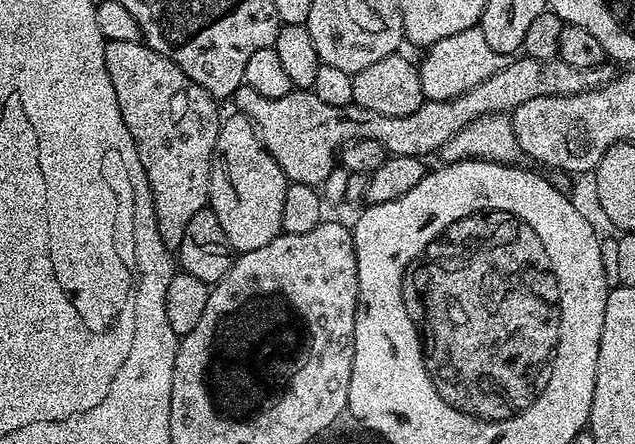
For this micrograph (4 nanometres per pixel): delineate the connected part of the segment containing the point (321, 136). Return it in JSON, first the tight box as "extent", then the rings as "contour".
{"extent":[234,55,614,186],"contour":[[[521,55],[513,59],[498,74],[490,74],[486,82],[478,82],[474,90],[466,90],[458,98],[449,100],[430,100],[424,103],[414,114],[405,116],[391,116],[390,114],[378,114],[375,110],[366,110],[362,106],[351,103],[341,108],[326,106],[322,98],[318,98],[311,90],[294,90],[290,94],[282,94],[282,98],[262,98],[258,90],[250,90],[241,86],[237,90],[234,103],[239,111],[249,118],[258,119],[258,128],[262,133],[262,139],[266,150],[278,162],[278,166],[284,171],[284,177],[293,184],[310,184],[321,186],[332,176],[332,171],[338,168],[338,153],[346,144],[352,144],[356,140],[369,140],[378,142],[388,153],[394,156],[418,156],[428,158],[428,155],[439,153],[444,143],[453,138],[468,123],[484,115],[496,113],[511,114],[515,108],[522,106],[522,102],[530,102],[530,98],[546,98],[547,96],[569,96],[570,94],[582,94],[591,88],[601,88],[606,82],[610,82],[614,75],[613,65],[605,62],[593,68],[579,68],[570,66],[558,58],[555,60],[539,60]]]}

